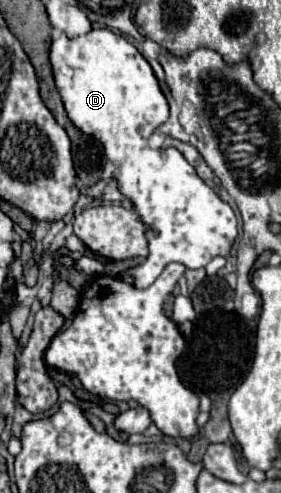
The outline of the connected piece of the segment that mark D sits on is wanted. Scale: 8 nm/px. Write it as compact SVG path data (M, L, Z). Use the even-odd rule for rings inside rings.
M93 28L79 38L65 34L53 38L51 66L71 122L105 146L107 158L115 164L119 190L135 204L141 220L159 232L159 236L147 232L151 254L149 260L131 270L135 286L151 286L169 262L205 268L215 256L227 258L237 238L233 208L197 176L195 168L177 149L172 147L172 153L161 159L161 152L147 146L149 136L167 122L169 106L141 52L109 28Z

